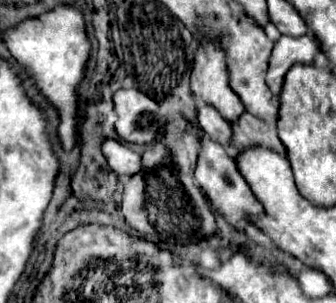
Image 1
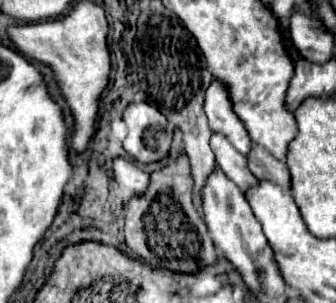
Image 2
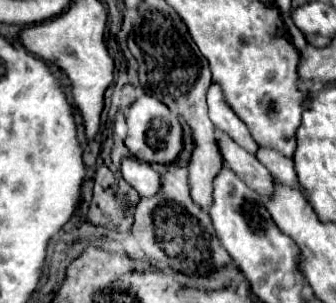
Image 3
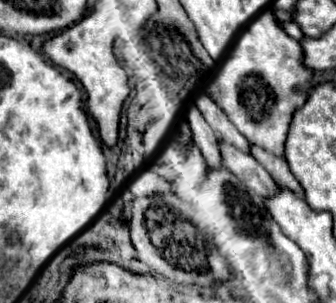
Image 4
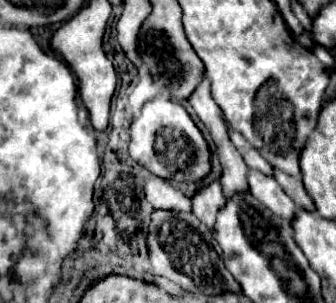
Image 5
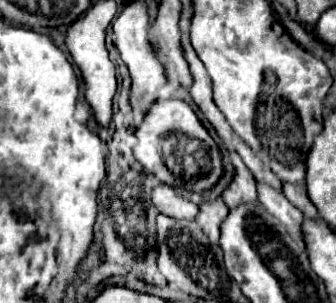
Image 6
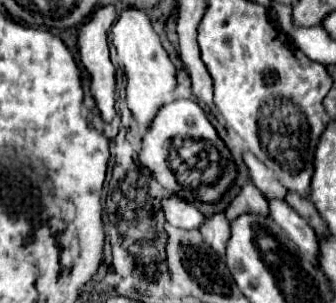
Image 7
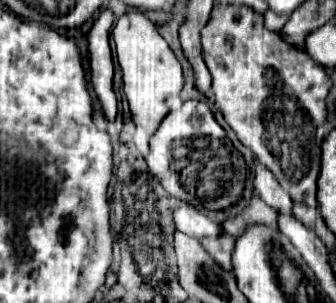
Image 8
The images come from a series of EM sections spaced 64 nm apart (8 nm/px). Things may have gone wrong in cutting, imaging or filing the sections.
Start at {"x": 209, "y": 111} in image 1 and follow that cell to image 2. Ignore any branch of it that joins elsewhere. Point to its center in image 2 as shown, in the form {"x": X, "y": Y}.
{"x": 234, "y": 165}

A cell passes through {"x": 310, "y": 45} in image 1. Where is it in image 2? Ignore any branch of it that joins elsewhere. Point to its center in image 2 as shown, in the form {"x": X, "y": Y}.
{"x": 322, "y": 80}

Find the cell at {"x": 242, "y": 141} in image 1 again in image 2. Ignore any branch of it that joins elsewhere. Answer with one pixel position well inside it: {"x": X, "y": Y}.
{"x": 266, "y": 167}

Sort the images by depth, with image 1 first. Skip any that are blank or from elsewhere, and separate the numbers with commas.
1, 2, 3, 4, 5, 6, 7, 8

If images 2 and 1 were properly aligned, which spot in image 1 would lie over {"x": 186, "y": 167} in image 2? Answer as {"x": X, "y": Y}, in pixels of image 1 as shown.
{"x": 183, "y": 149}

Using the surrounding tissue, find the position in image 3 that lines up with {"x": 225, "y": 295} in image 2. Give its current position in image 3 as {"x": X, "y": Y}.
{"x": 233, "y": 285}

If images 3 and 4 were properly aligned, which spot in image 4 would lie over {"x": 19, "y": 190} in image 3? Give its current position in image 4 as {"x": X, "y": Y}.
{"x": 33, "y": 202}

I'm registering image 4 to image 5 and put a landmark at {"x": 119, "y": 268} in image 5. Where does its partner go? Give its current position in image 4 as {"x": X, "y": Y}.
{"x": 114, "y": 267}

